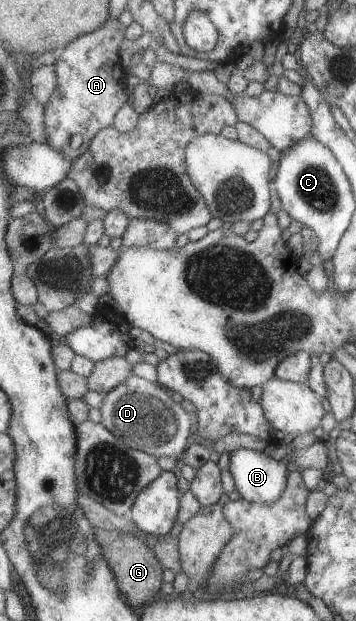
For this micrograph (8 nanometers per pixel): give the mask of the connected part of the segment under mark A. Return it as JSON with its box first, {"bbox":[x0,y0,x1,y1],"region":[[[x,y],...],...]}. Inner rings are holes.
{"bbox":[45,18,131,160],"region":[[[110,18],[103,28],[76,38],[61,50],[54,63],[57,90],[45,108],[45,130],[48,143],[72,160],[88,152],[92,140],[107,127],[114,127],[116,114],[128,103],[131,81],[122,66],[120,44],[126,39],[126,30],[119,18]]]}

